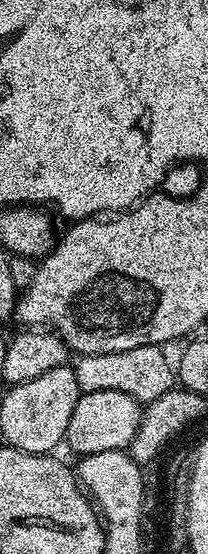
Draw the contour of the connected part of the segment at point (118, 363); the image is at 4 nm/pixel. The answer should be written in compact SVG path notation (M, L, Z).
M137 346L136 349L121 350L120 353L79 356L73 366L78 390L81 394L118 390L140 405L148 404L173 390L176 383L173 364L161 351L159 346Z

